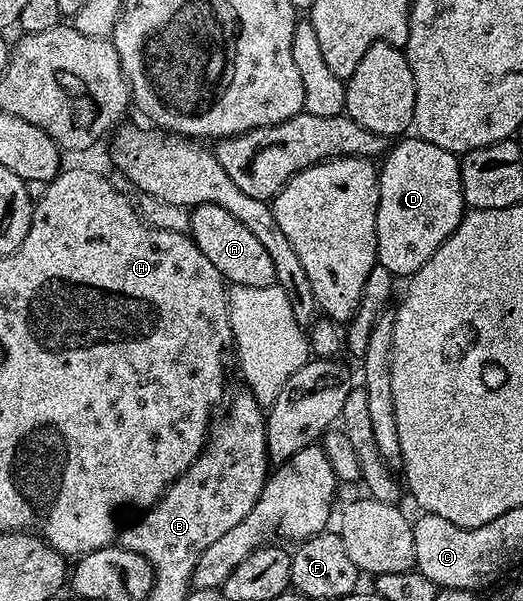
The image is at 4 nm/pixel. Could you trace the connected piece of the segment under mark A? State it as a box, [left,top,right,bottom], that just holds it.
[189,204,275,286]

